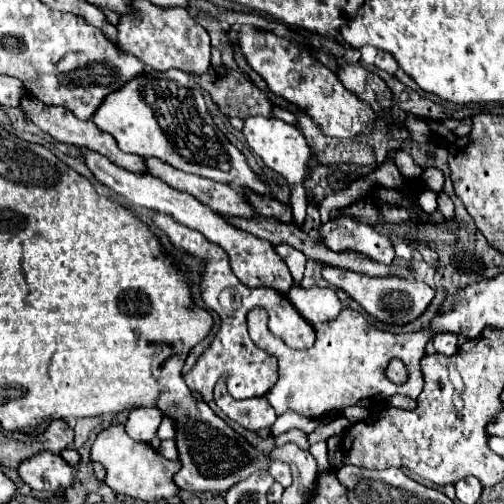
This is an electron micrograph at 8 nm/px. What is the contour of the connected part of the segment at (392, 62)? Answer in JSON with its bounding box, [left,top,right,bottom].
[374,51,398,75]

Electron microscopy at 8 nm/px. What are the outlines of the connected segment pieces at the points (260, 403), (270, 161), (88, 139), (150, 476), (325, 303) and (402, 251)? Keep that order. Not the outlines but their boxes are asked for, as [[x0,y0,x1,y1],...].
[[214,381,276,431],[244,117,310,227],[22,95,146,173],[90,425,180,501],[288,287,342,325],[394,243,412,269]]

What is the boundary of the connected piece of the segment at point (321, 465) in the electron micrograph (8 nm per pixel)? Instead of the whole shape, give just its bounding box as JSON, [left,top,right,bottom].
[310,443,330,475]

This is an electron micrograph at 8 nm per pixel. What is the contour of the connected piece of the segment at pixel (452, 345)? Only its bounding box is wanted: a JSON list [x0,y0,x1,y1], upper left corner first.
[432,333,458,355]

